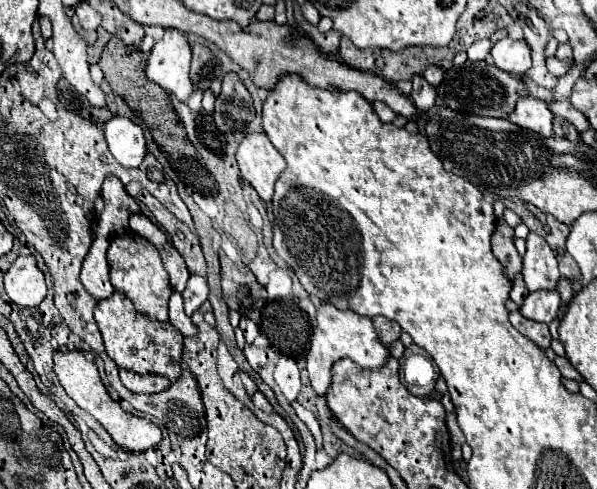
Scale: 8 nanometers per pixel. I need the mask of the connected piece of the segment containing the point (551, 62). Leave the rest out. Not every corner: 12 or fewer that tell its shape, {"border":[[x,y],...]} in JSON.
{"border":[[546,57],[546,67],[552,75],[568,73],[572,65]]}

